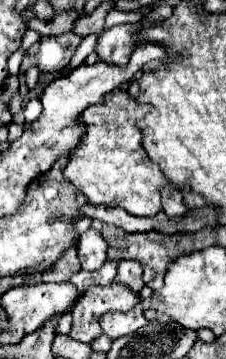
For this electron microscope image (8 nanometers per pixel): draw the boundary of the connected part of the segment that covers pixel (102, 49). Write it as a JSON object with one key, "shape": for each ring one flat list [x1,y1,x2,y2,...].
{"shape":[[118,24,112,26,110,30,104,30,96,44,98,58,112,64,126,64,130,52,136,46,140,30,142,30,140,24]]}

